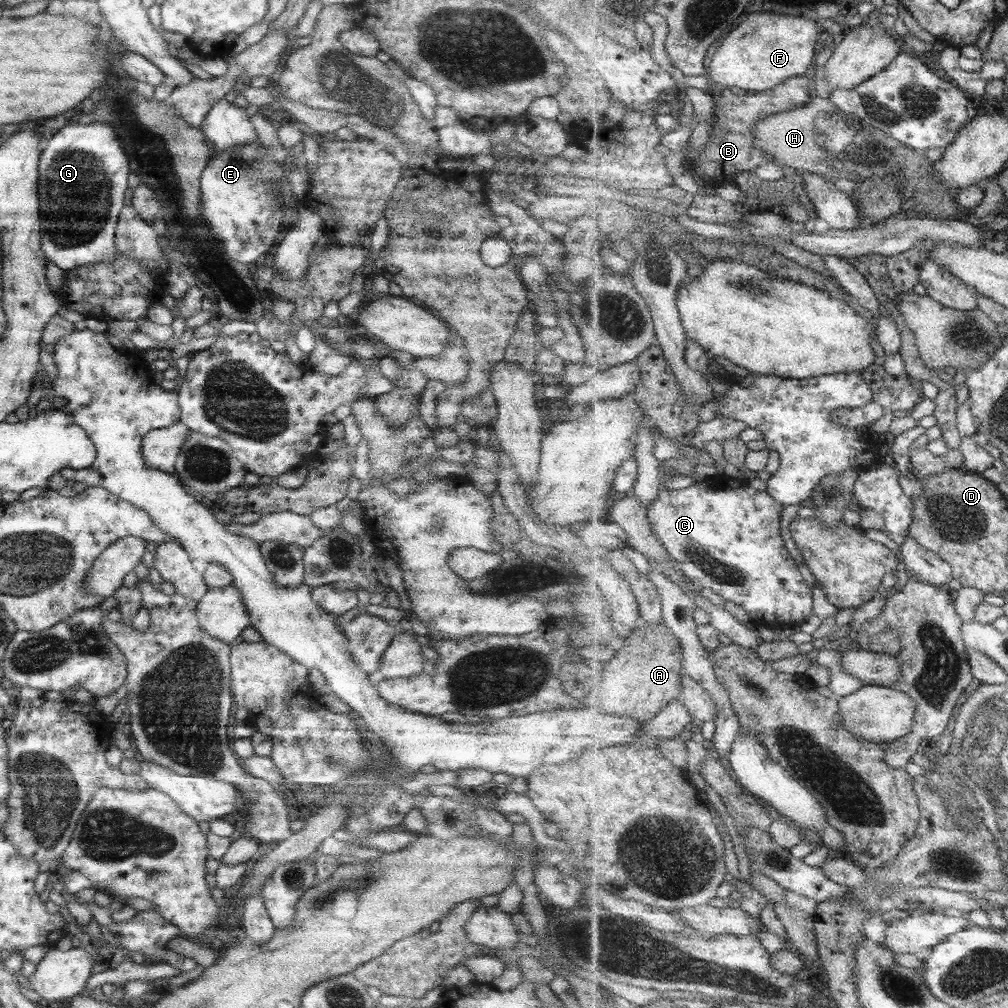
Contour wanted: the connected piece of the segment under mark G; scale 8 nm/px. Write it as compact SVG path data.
M71 124L41 145L38 173L40 251L62 271L114 259L114 228L127 190L128 162L116 132L107 124Z

